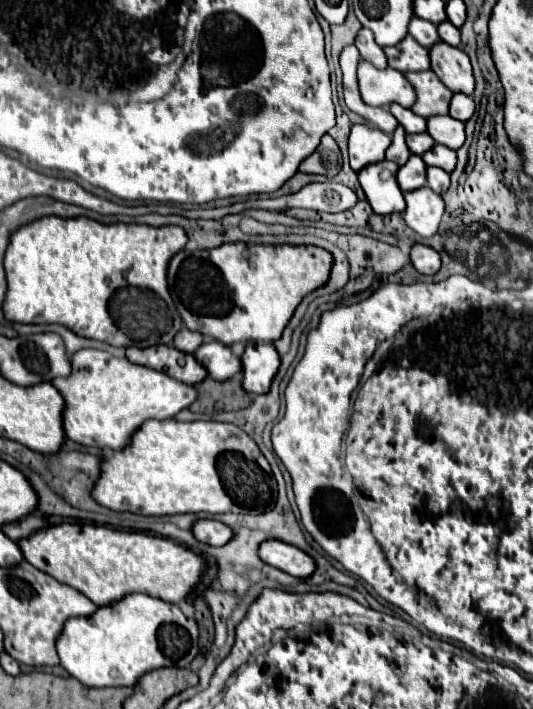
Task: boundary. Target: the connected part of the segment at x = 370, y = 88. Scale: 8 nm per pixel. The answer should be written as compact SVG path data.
M364 59L358 63L358 89L364 103L372 107L386 107L390 103L412 107L416 101L416 91L404 73L392 67L376 69Z

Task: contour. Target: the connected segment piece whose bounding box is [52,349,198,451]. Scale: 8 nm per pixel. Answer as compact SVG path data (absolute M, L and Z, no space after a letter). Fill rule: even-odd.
M82 349L74 353L72 369L80 373L56 378L52 383L58 387L66 403L66 411L63 413L66 437L84 447L114 451L124 449L124 441L128 445L128 437L132 437L138 425L148 419L172 419L176 413L190 407L198 397L196 387L184 385L160 371L134 365L128 359L118 359L106 351ZM112 441L120 441L120 445L112 445Z

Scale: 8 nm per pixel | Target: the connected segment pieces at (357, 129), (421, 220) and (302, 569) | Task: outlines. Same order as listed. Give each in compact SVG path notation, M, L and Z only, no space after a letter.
M354 125L350 131L350 167L358 173L360 169L384 159L384 151L390 145L390 137L380 129L368 125Z
M420 187L404 193L404 199L406 199L406 211L402 213L402 217L406 225L422 237L432 237L438 231L444 213L442 197L432 193L432 189L428 187Z
M270 539L260 545L260 559L298 579L306 579L316 571L316 561L308 553L278 539Z

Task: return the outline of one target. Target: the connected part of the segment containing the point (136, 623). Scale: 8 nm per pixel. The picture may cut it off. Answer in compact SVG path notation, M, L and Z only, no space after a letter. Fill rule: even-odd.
M132 593L124 599L100 607L90 617L72 617L58 637L58 655L62 667L82 681L86 687L134 687L142 675L158 667L174 667L174 637L176 637L176 667L188 667L198 655L198 625L192 617L186 617L178 605L164 603L162 599Z

